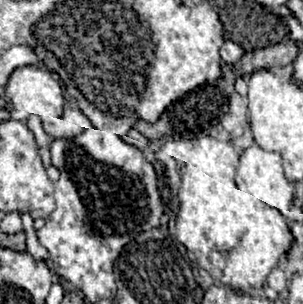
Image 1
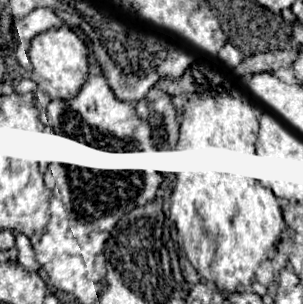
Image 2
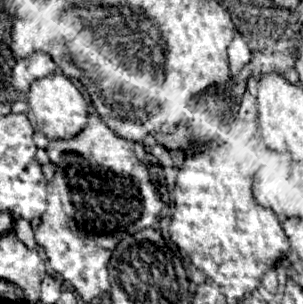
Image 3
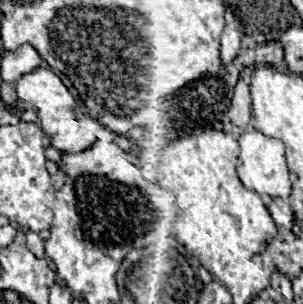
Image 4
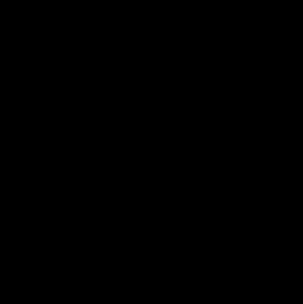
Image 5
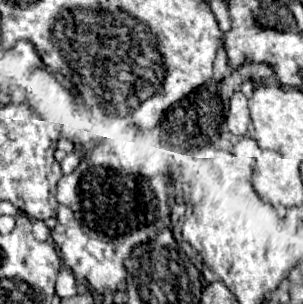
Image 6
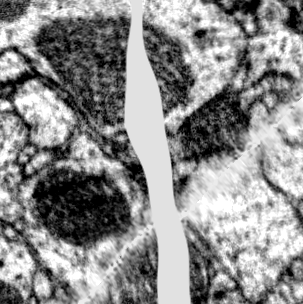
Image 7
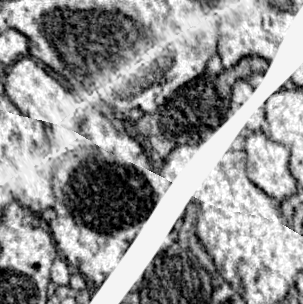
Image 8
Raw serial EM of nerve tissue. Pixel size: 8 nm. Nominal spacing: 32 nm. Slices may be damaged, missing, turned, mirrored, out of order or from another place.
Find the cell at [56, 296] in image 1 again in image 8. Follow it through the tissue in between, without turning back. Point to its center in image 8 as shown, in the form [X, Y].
[60, 273]

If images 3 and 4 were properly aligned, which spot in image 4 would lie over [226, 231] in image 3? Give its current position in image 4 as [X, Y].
[211, 213]

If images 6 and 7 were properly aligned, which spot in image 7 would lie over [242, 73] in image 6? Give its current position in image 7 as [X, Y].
[263, 82]

